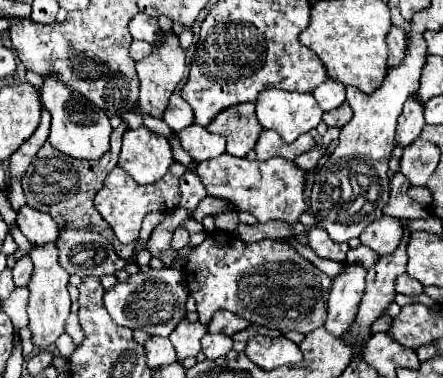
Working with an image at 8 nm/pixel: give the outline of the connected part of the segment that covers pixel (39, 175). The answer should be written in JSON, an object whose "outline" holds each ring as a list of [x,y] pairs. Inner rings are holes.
{"outline":[[[122,121],[122,125],[114,131],[112,137],[112,147],[110,151],[98,159],[98,161],[82,161],[82,159],[74,159],[70,155],[60,153],[58,149],[54,149],[48,141],[44,143],[44,147],[36,153],[34,161],[28,165],[26,173],[22,175],[22,189],[26,195],[26,203],[38,211],[48,213],[60,229],[84,229],[84,231],[94,231],[104,235],[116,249],[116,253],[122,259],[128,259],[134,255],[136,247],[138,247],[138,239],[134,241],[132,247],[122,245],[118,241],[118,237],[114,237],[114,231],[110,229],[110,225],[102,219],[102,215],[96,211],[96,207],[92,205],[96,191],[102,187],[104,177],[110,173],[110,169],[116,167],[118,155],[120,155],[120,141],[122,141],[122,133],[128,129],[128,125]]]}

